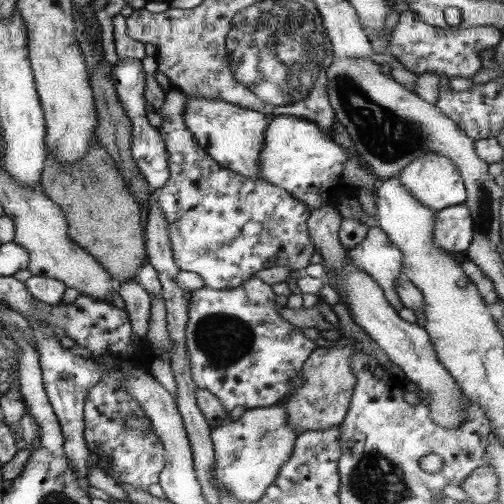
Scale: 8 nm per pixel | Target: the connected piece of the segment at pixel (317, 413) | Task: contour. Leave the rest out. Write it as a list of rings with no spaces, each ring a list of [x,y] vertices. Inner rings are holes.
[[[351,346],[346,347],[318,347],[309,354],[306,362],[303,364],[301,373],[305,378],[303,385],[299,389],[286,398],[284,401],[285,411],[287,412],[289,425],[300,433],[309,430],[326,430],[334,425],[340,425],[348,412],[353,390],[357,385],[357,380],[351,367],[351,356],[356,350]]]

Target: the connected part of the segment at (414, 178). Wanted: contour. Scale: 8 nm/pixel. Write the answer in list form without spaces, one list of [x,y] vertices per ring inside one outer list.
[[[426,153],[409,162],[399,174],[400,184],[412,194],[418,202],[433,208],[435,212],[444,207],[464,204],[467,200],[467,191],[463,178],[454,161],[438,153]]]

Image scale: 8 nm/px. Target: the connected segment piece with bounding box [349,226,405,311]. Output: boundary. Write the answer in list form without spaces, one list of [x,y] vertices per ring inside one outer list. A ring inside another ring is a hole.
[[[370,227],[364,240],[349,250],[349,257],[357,268],[378,283],[394,310],[405,307],[395,290],[396,279],[402,275],[403,254],[380,227]]]

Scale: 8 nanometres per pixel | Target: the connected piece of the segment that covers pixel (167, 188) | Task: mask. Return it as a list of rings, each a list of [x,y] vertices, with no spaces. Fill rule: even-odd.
[[[173,88],[165,92],[164,103],[155,113],[163,120],[158,131],[162,136],[170,167],[170,178],[162,188],[153,190],[156,204],[164,211],[173,255],[180,270],[199,274],[206,287],[228,290],[244,284],[255,272],[272,266],[292,266],[292,270],[306,268],[315,253],[307,229],[311,211],[286,190],[266,180],[246,178],[220,166],[186,128],[184,110],[186,95]]]

